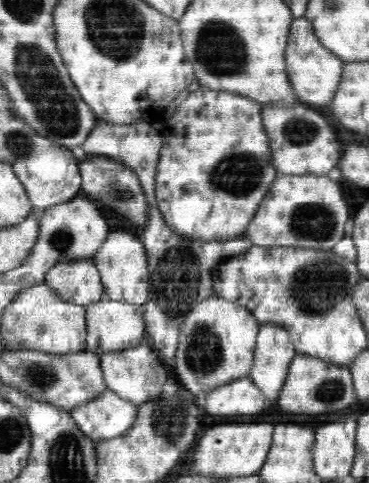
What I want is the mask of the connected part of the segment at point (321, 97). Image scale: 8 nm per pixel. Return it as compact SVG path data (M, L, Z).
M304 16L293 18L285 48L285 71L294 89L295 98L301 103L322 107L333 102L341 82L346 62L330 52L313 31L313 24Z

